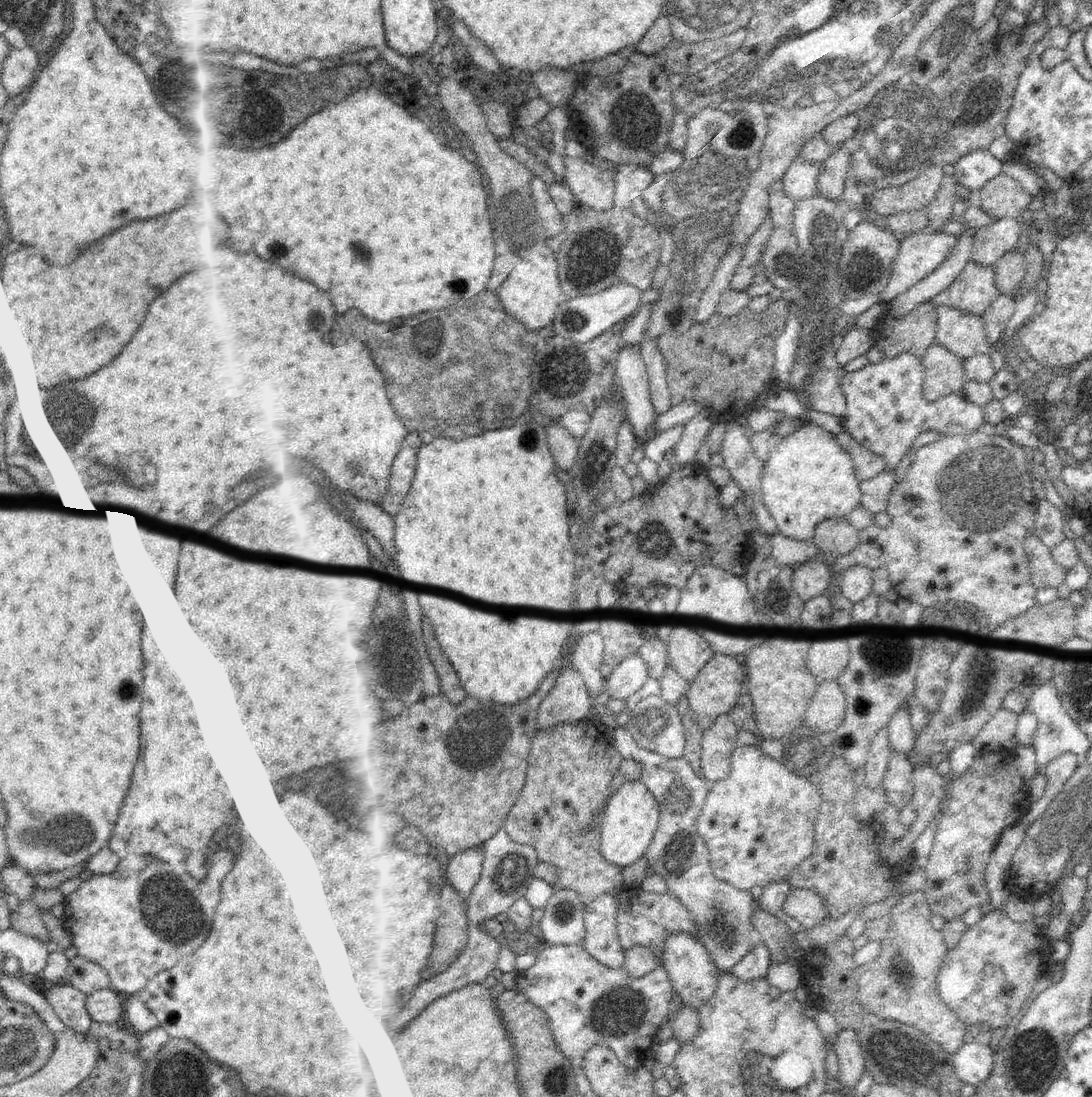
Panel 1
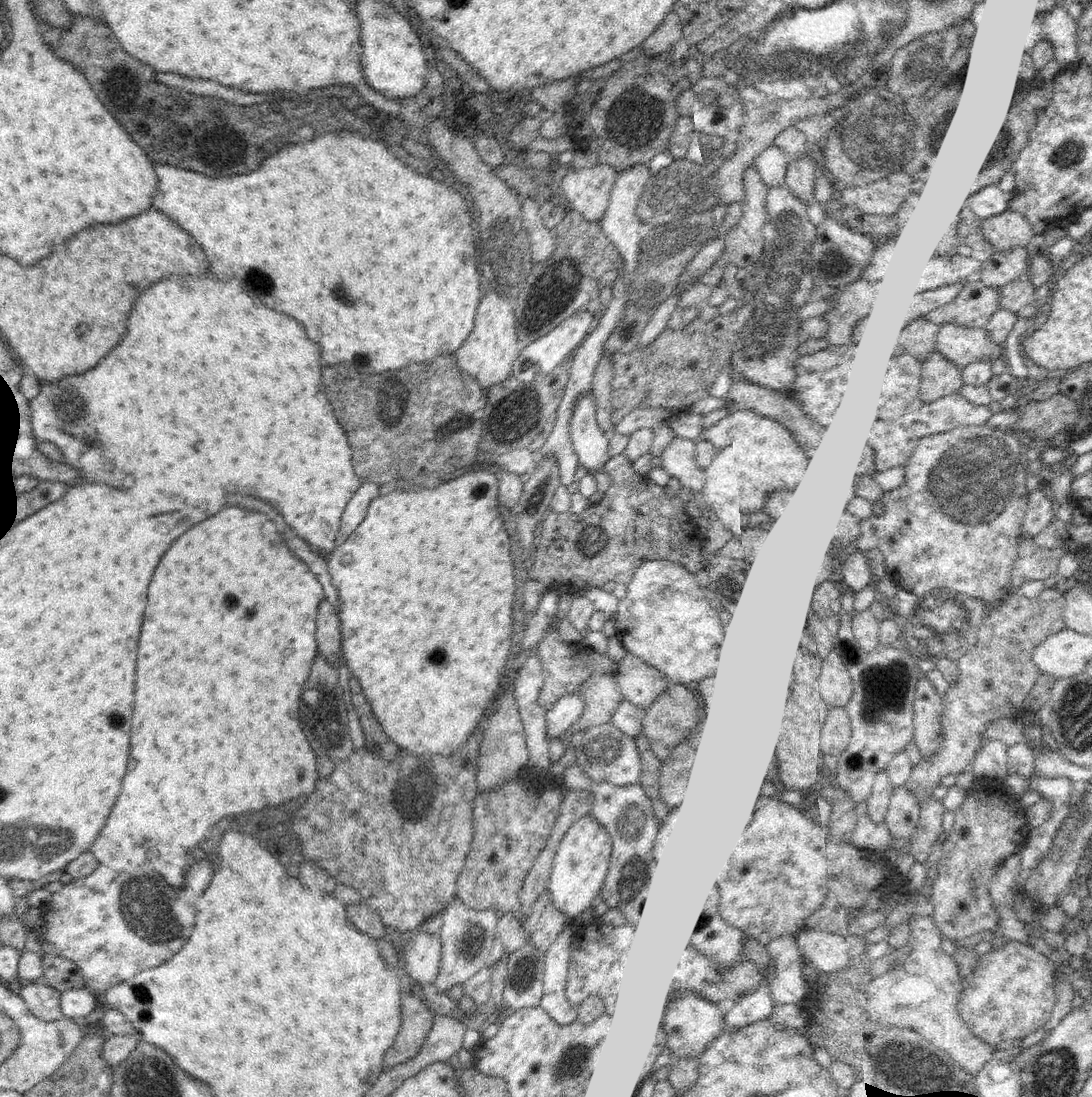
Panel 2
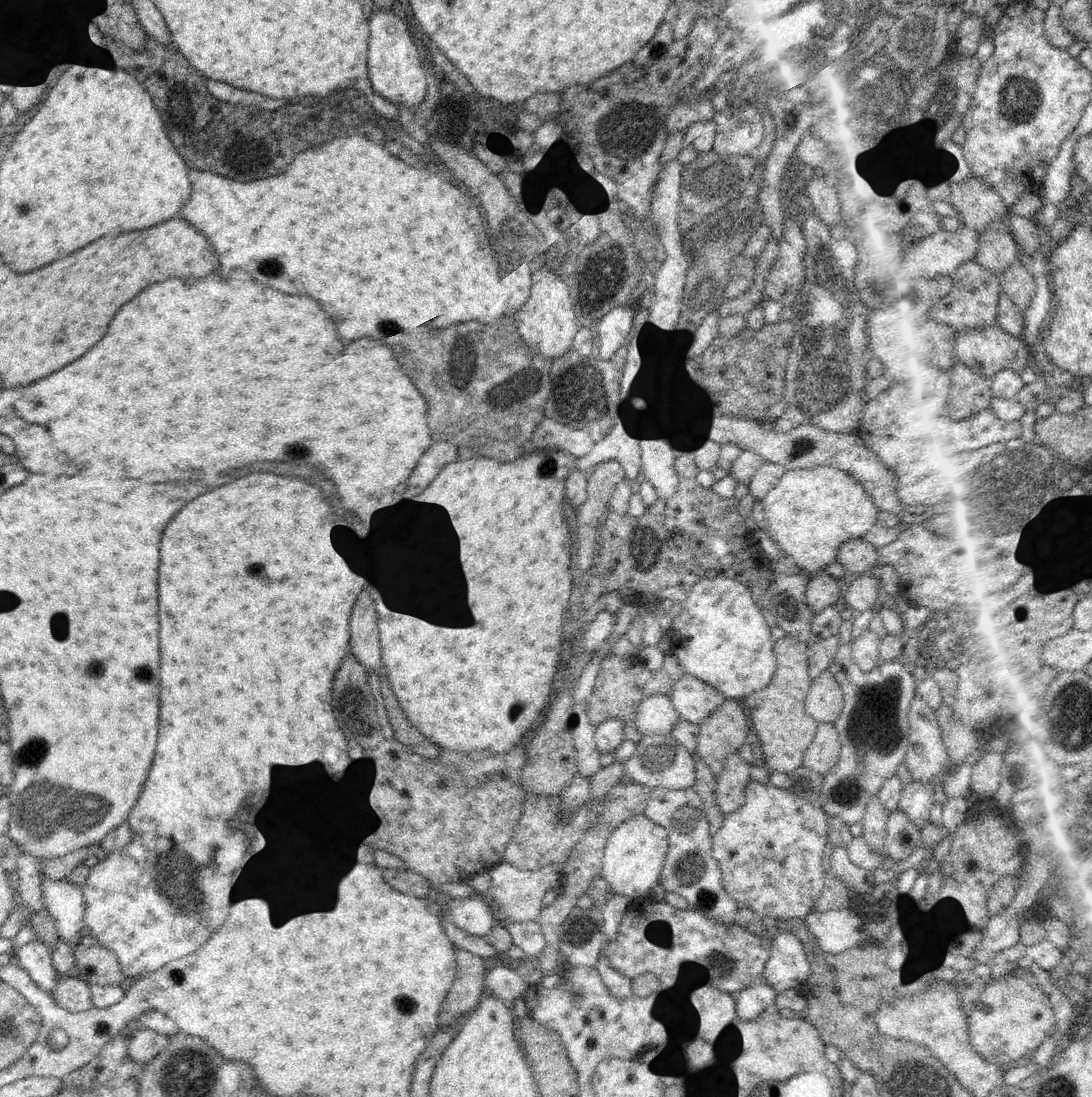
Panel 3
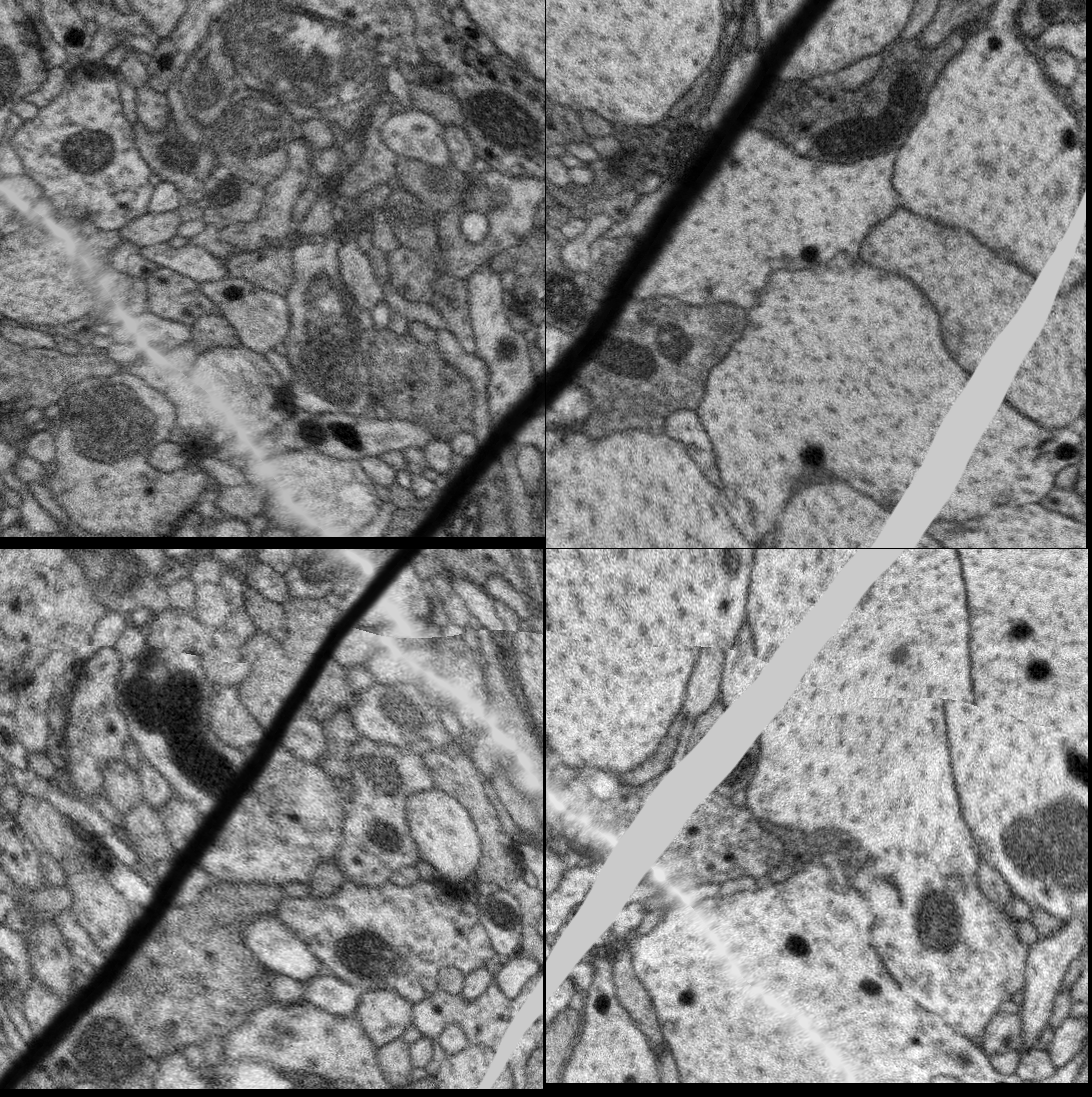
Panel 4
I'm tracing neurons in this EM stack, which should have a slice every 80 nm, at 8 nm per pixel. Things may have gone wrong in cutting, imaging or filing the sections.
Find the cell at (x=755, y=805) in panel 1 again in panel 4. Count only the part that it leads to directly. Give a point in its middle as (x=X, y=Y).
(x=252, y=802)

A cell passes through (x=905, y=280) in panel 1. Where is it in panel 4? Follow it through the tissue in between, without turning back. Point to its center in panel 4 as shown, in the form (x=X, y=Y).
(x=190, y=261)

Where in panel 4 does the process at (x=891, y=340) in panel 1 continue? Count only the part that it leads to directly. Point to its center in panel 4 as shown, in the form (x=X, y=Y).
(x=212, y=330)

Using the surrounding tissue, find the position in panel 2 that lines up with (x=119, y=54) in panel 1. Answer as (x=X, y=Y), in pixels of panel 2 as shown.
(x=62, y=54)

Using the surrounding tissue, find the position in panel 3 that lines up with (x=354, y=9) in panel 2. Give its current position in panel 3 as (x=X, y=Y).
(x=363, y=8)

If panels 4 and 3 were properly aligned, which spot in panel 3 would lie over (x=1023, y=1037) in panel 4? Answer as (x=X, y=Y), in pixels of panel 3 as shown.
(x=87, y=973)

